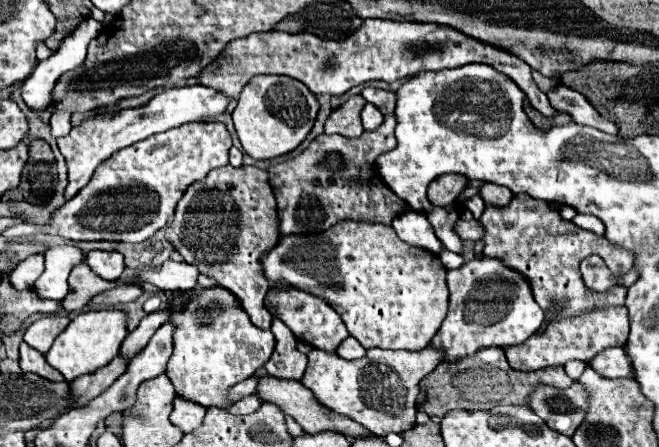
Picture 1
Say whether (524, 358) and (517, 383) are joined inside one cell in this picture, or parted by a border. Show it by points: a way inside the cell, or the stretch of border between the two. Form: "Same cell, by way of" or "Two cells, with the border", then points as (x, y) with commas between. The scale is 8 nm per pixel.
Two cells, with the border (504, 349), (504, 354), (510, 368), (521, 373), (532, 373), (548, 369), (549, 367), (564, 367)

